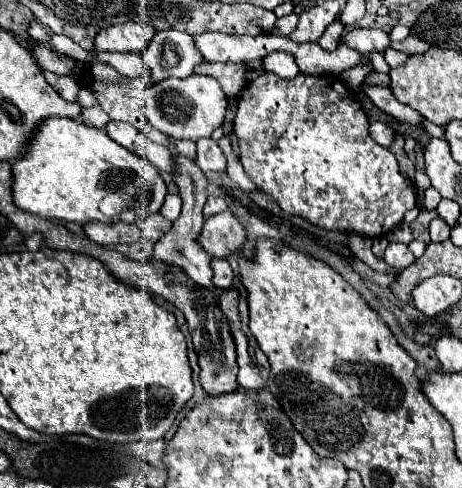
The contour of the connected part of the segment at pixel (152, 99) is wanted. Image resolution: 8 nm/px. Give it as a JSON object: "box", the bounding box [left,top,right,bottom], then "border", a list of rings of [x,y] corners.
{"box":[142,74,226,140],"border":[[[190,74],[182,80],[162,80],[154,84],[152,88],[142,92],[144,100],[144,114],[150,120],[154,128],[158,128],[164,134],[170,134],[176,140],[200,140],[210,138],[216,128],[222,126],[224,114],[226,114],[226,94],[218,86],[216,78],[210,76],[198,76]]]}

